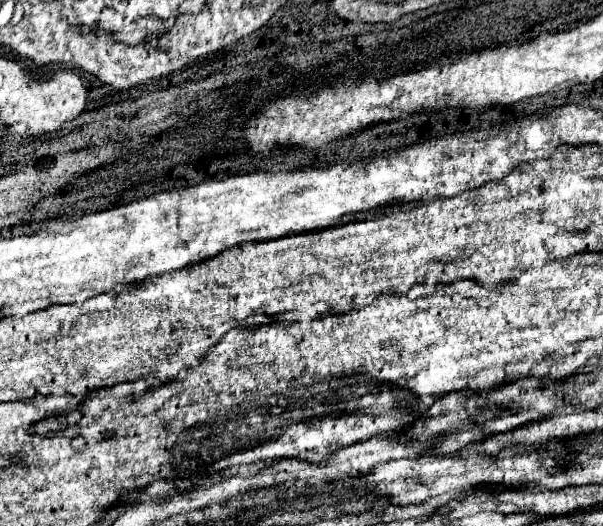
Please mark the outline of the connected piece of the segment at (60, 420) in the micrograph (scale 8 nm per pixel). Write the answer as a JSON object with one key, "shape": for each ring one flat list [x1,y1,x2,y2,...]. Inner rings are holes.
{"shape":[[73,410,71,413,57,414,57,416,49,416,43,418,41,422,33,424,31,434,45,434,45,432,55,432,55,430,62,430,68,425,76,424,80,420,80,413,78,410]]}

